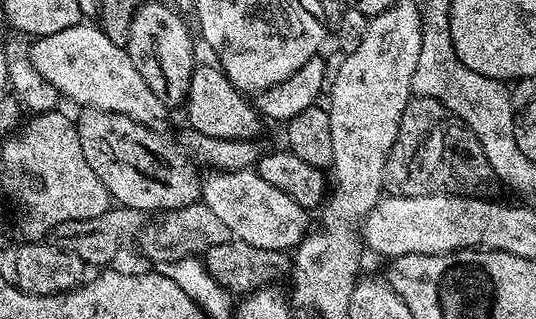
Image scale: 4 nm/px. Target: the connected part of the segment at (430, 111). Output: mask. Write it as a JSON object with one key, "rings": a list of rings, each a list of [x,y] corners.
{"rings":[[[414,96],[407,104],[400,118],[399,133],[388,154],[383,170],[385,191],[392,196],[431,196],[437,192],[466,194],[478,190],[486,179],[491,179],[490,163],[480,146],[480,142],[457,116],[446,111],[439,100],[427,96]]]}

